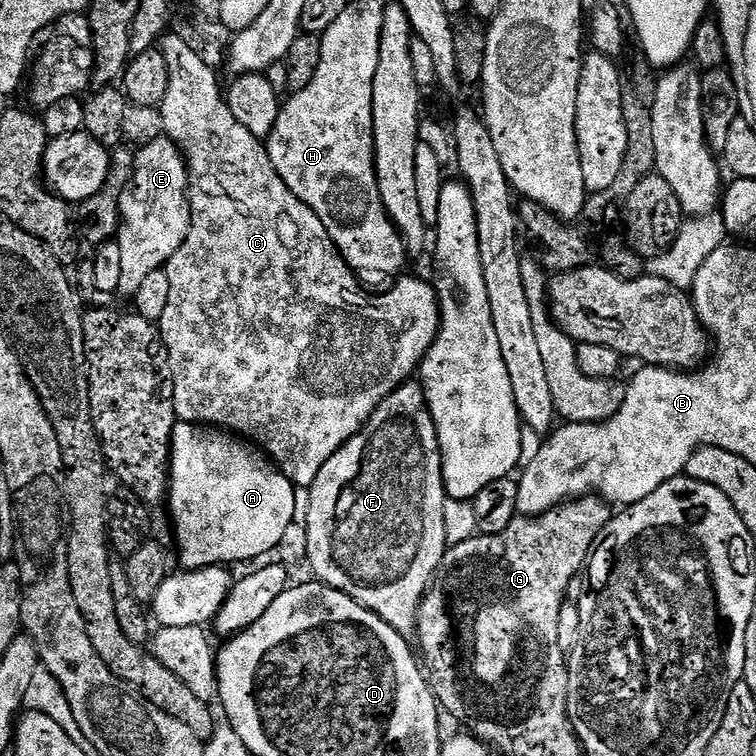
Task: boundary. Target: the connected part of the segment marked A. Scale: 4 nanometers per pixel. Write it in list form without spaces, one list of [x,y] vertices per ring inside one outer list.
[[[180,422],[172,431],[170,487],[166,504],[172,507],[172,520],[176,523],[181,569],[229,566],[239,560],[256,560],[274,551],[283,542],[296,516],[296,495],[296,485],[249,441],[225,429],[206,424]]]

